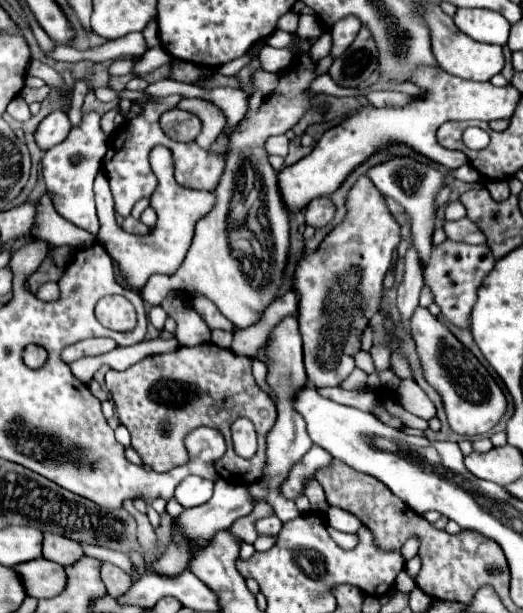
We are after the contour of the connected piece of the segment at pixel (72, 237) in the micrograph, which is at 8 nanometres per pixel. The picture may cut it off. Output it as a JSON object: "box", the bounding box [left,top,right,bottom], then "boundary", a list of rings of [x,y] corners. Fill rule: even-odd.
{"box":[34,194,94,246],"boundary":[[[44,194],[40,198],[40,206],[38,206],[38,224],[34,226],[34,238],[42,238],[48,240],[52,246],[90,246],[94,244],[94,236],[88,234],[86,230],[70,224],[68,220],[64,220],[56,210],[52,200]]]}

